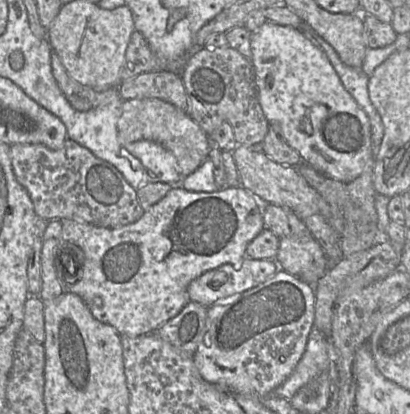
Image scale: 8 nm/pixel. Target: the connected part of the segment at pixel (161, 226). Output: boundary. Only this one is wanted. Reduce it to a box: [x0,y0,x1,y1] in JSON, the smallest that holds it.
[62,187,264,336]

